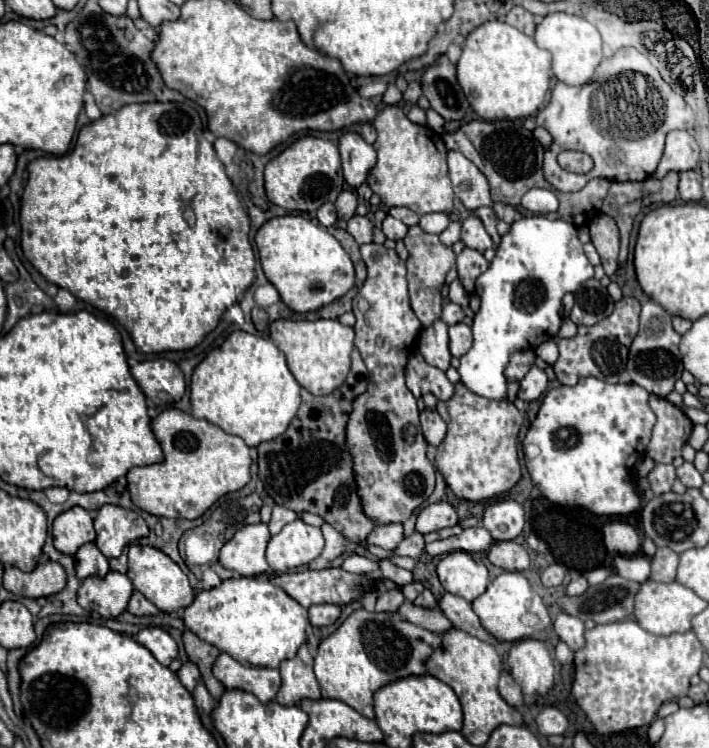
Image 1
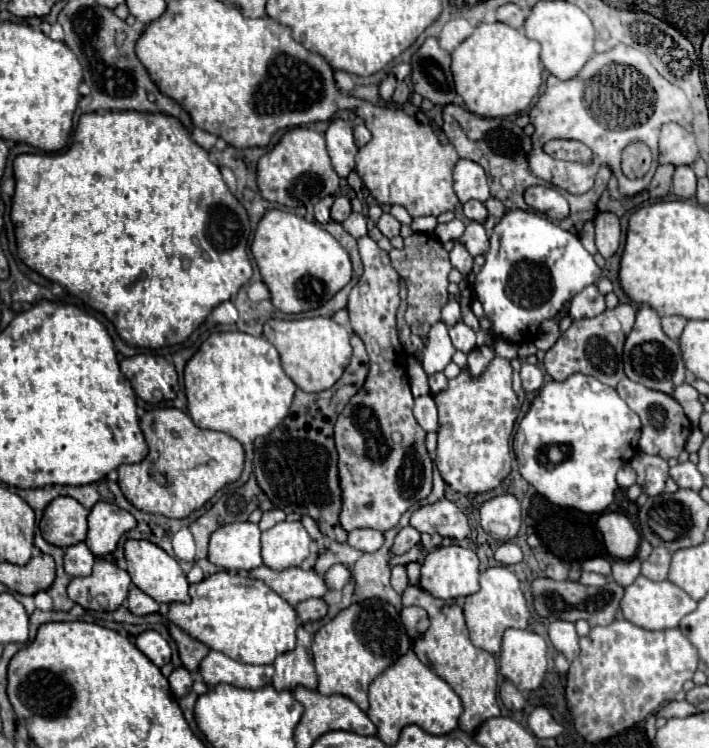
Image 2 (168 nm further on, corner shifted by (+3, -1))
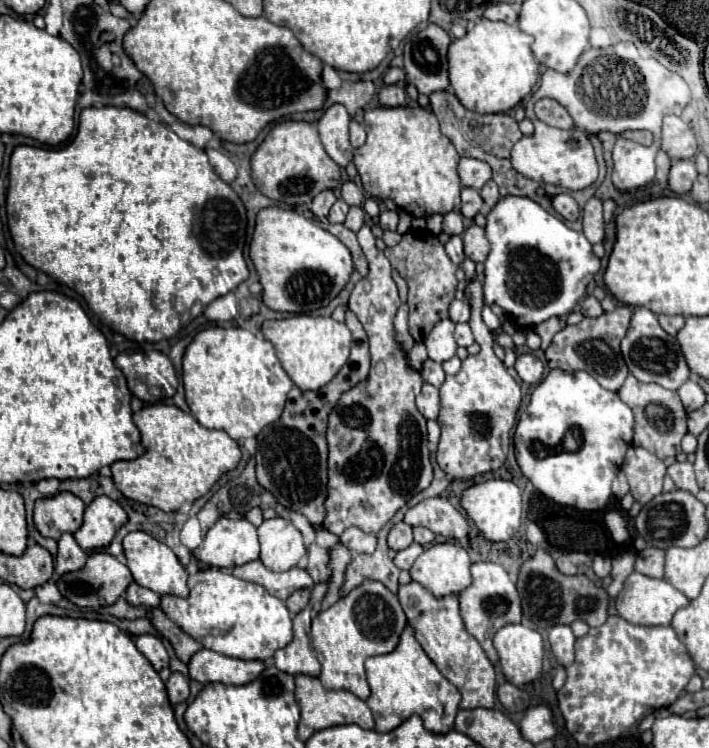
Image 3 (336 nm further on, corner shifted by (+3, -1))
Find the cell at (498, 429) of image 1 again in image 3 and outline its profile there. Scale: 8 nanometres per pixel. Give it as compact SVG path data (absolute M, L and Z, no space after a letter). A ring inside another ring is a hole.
M466 258L460 268L466 272L466 304L470 306L470 328L474 332L476 342L482 346L476 356L468 356L462 360L462 370L456 376L446 376L440 386L442 410L438 416L438 424L442 428L442 438L438 444L436 460L440 468L456 480L472 480L486 472L498 470L510 446L510 430L516 425L518 408L522 403L520 384L508 374L506 366L500 358L496 358L492 350L494 338L484 334L484 322L480 318L480 310L484 306L482 300L482 280L476 274L476 264Z

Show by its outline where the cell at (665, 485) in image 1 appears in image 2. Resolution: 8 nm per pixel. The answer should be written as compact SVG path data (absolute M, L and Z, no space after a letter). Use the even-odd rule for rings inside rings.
M638 452L630 464L636 470L638 486L642 486L648 496L656 496L664 490L664 482L668 478L668 462L664 458Z

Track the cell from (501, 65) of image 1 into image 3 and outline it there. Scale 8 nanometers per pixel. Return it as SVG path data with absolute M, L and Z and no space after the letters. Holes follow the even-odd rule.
M478 20L474 28L450 44L448 72L450 86L464 108L480 114L510 112L522 102L538 82L538 62L532 54L534 38L524 34L518 26L506 22Z

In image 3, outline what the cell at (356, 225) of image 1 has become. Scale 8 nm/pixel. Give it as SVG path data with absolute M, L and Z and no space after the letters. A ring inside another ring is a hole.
M352 206L348 216L346 216L344 226L350 228L352 232L358 232L364 226L364 208L362 206Z

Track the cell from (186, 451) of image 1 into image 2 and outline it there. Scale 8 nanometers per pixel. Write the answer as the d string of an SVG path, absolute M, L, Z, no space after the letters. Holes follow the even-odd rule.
M154 408L140 418L140 428L148 442L148 456L138 464L122 464L118 468L118 484L128 502L136 508L152 514L164 514L168 518L186 518L196 508L202 508L222 486L236 482L244 468L244 448L238 440L224 432L202 430L192 418L178 408Z

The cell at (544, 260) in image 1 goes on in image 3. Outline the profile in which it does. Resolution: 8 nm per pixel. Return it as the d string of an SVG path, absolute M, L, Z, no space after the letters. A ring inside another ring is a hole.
M500 198L500 202L488 214L486 238L490 242L490 254L484 270L484 302L498 304L502 310L506 310L518 330L530 330L552 316L560 318L570 314L584 296L594 274L600 270L600 260L594 256L592 244L584 238L584 234L568 228L558 216L548 214L530 198Z

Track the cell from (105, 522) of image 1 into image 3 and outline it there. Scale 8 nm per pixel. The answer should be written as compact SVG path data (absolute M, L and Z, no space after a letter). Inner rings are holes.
M98 496L86 506L84 524L74 534L74 538L84 550L106 548L110 546L116 530L126 522L128 516L120 504L116 504L108 496Z

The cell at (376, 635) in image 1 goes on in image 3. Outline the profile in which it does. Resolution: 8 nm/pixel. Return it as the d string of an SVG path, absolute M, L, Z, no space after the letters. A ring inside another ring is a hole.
M364 582L352 590L352 594L338 600L328 610L320 612L312 620L312 646L322 664L320 682L324 688L332 690L348 690L356 694L360 700L366 700L368 682L364 672L364 662L370 656L390 654L398 642L400 634L406 626L406 616L398 598L380 582Z

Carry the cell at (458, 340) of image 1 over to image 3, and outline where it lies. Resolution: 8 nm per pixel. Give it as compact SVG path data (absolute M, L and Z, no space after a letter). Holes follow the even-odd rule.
M464 322L464 324L456 324L456 330L454 330L454 340L458 346L464 346L468 348L470 344L474 344L474 336L472 336L472 330L470 326Z

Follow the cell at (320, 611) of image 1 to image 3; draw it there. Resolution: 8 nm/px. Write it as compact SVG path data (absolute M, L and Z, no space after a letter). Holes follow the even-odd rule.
M298 590L296 594L292 594L292 596L288 598L286 606L288 606L290 614L296 616L298 612L302 612L302 610L308 606L308 602L310 602L310 590Z

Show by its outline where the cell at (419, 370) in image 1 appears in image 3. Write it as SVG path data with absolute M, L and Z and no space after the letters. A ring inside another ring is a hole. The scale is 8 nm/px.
M426 360L426 362L424 362L424 370L422 370L424 382L440 388L442 382L444 382L444 376L446 376L446 374L444 374L444 370L442 370L442 366L440 366L438 362L432 362L432 360Z

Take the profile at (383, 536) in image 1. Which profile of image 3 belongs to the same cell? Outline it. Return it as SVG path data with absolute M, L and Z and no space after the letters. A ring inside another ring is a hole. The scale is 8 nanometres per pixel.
M348 528L340 534L340 542L352 550L352 552L366 552L372 554L372 550L376 550L376 536L374 534L366 534L360 528Z

